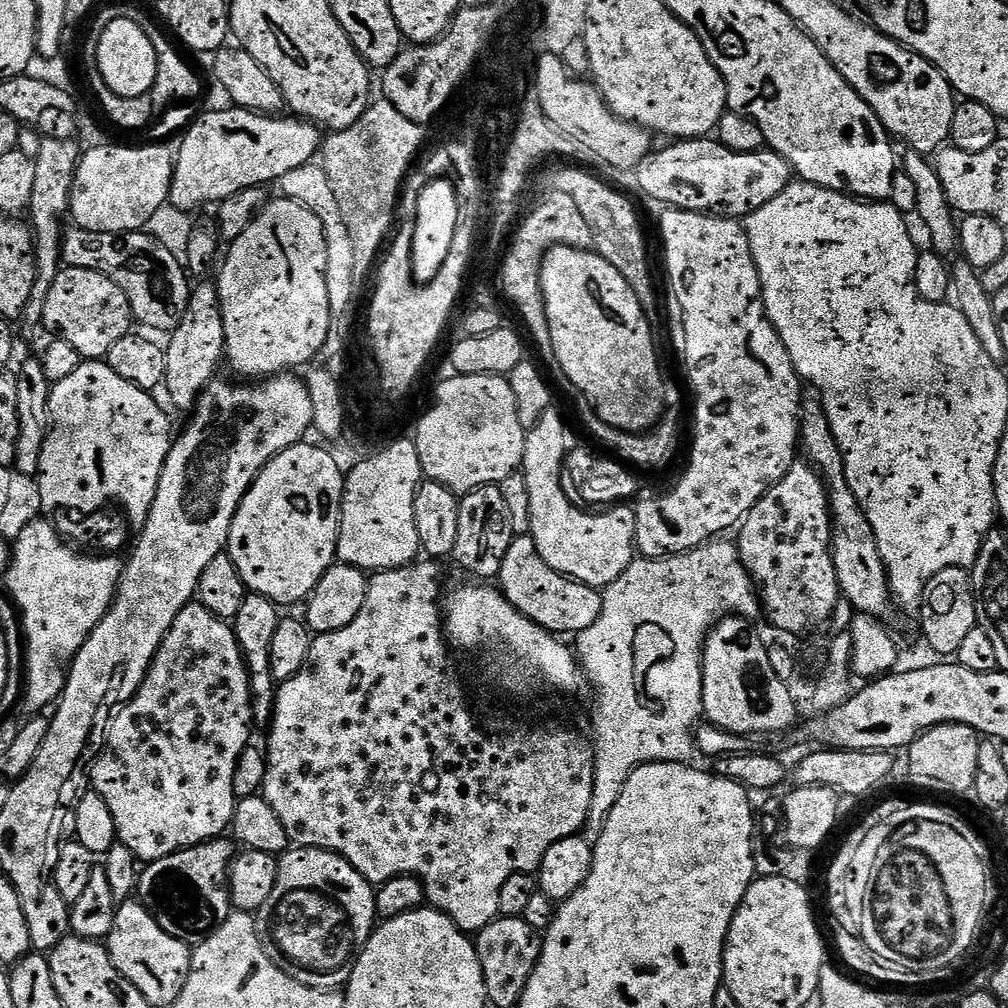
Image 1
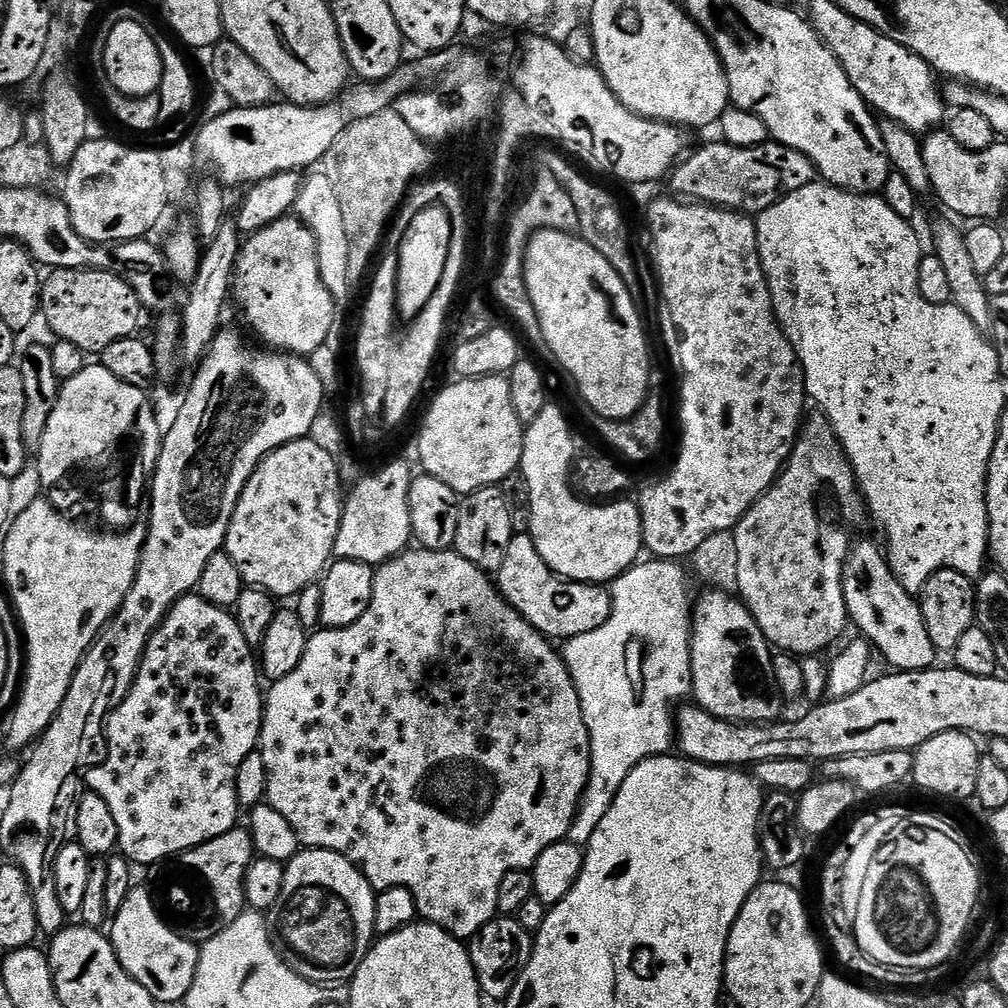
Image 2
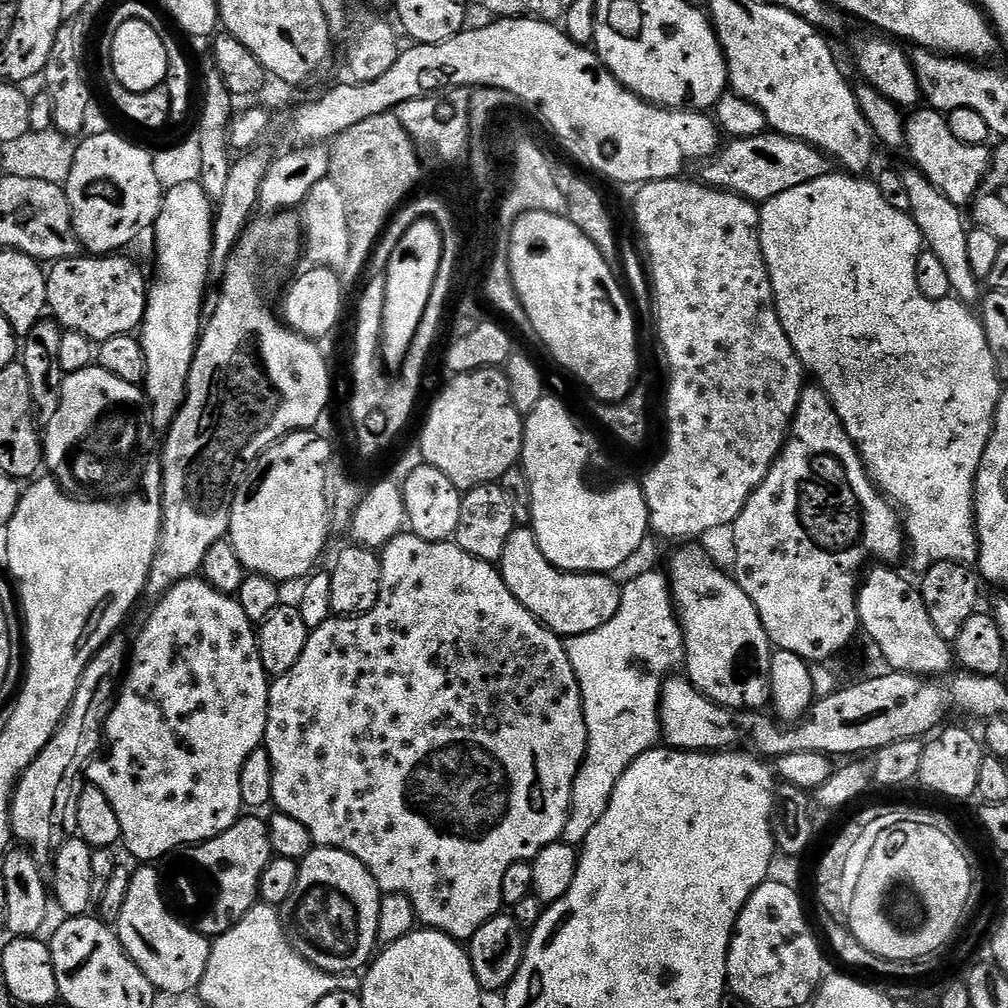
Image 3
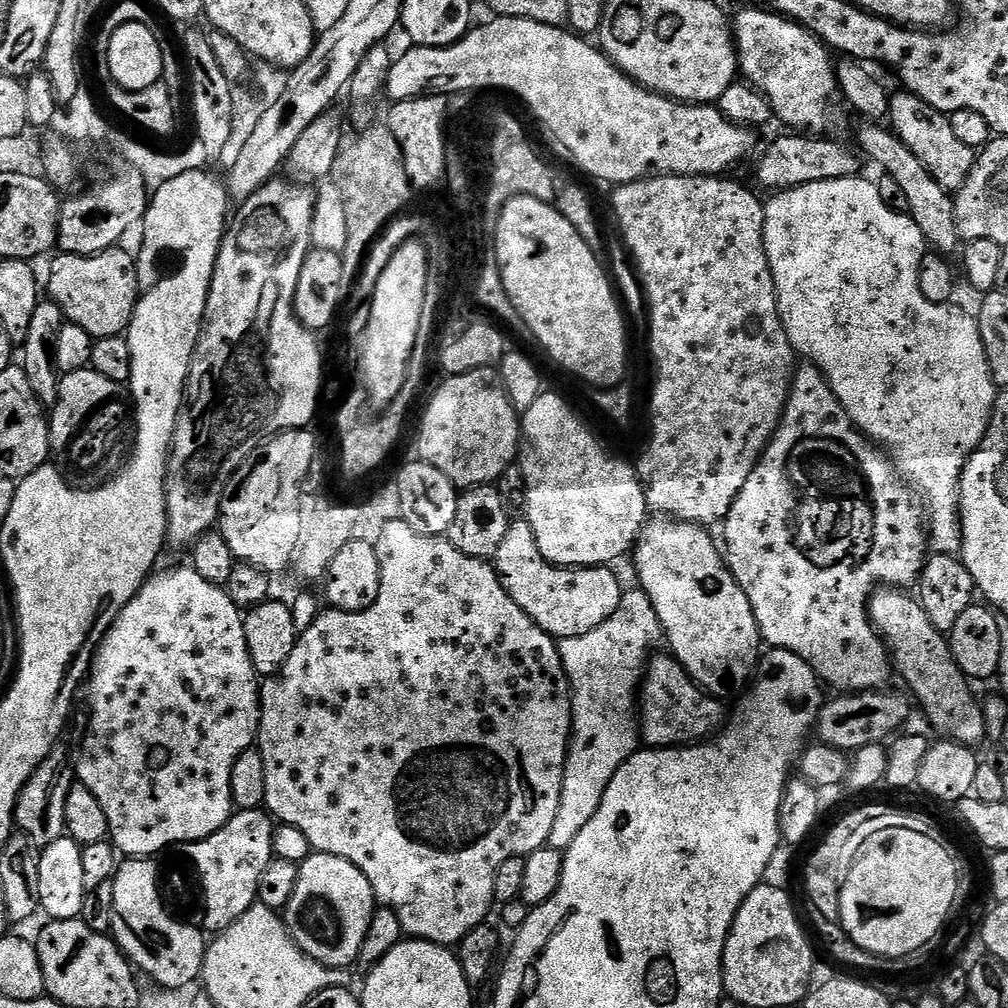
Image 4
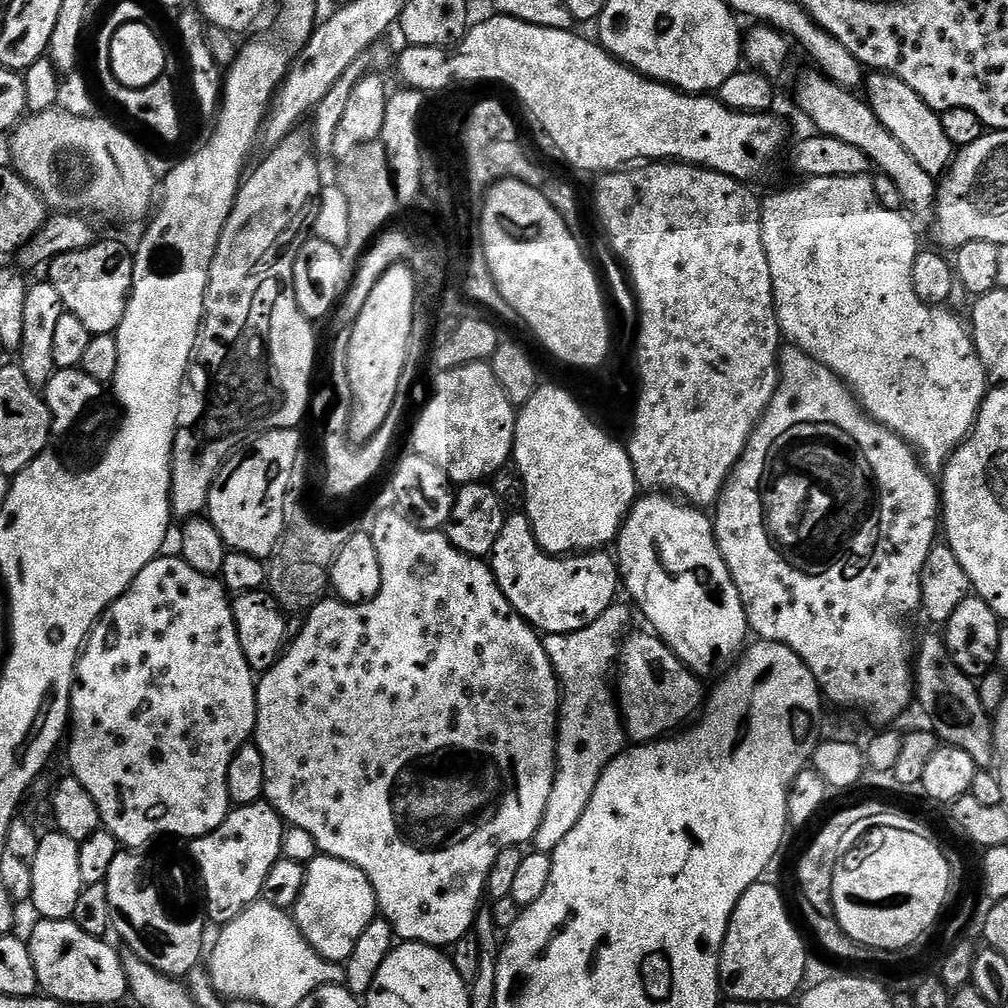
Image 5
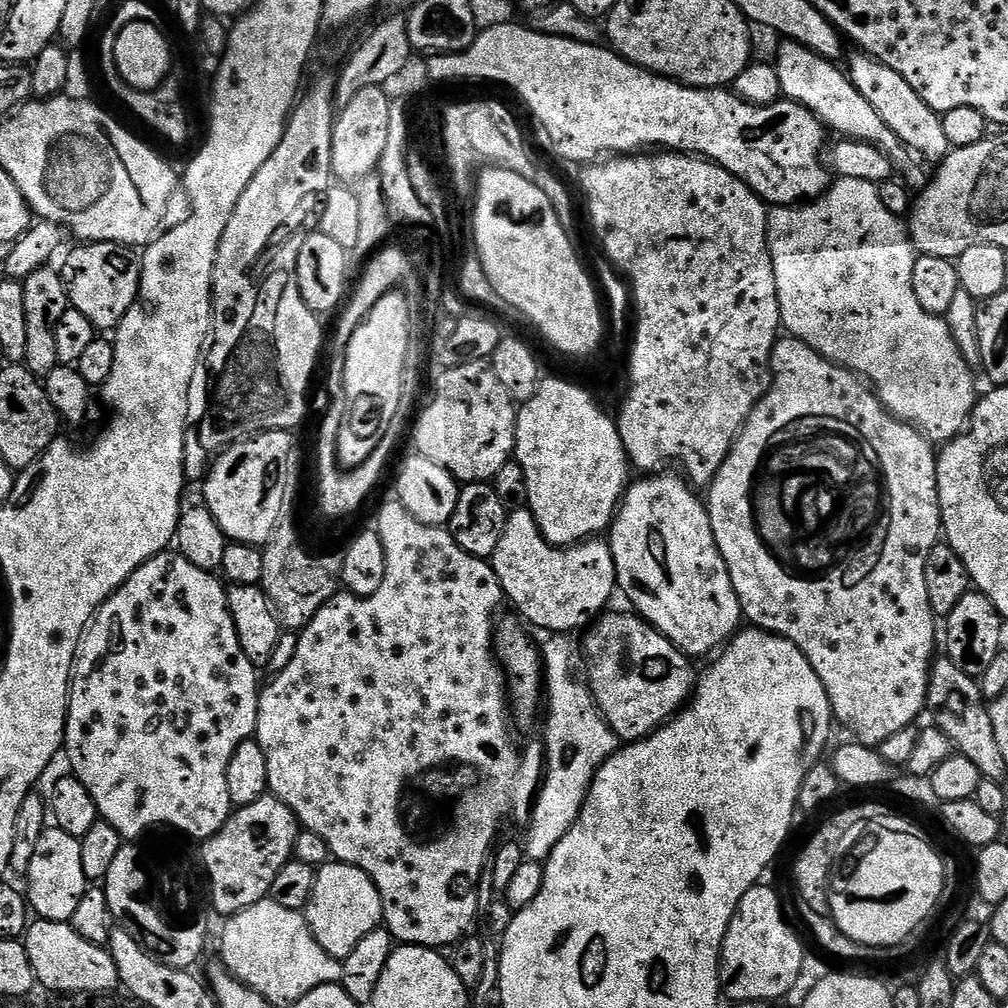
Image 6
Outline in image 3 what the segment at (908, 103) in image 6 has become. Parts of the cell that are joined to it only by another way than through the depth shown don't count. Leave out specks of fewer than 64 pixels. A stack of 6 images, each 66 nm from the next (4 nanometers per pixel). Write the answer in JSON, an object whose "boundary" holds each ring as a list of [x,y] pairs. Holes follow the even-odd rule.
{"boundary":[[[931,106],[913,111],[907,117],[904,138],[906,150],[912,154],[912,160],[916,163],[913,165],[935,188],[942,190],[942,194],[946,194],[950,202],[967,206],[980,195],[984,179],[988,177],[988,170],[992,167],[993,153],[987,152],[989,149],[983,144],[970,146],[966,142],[958,142],[958,138],[954,138],[950,131],[945,113],[937,112]]]}

